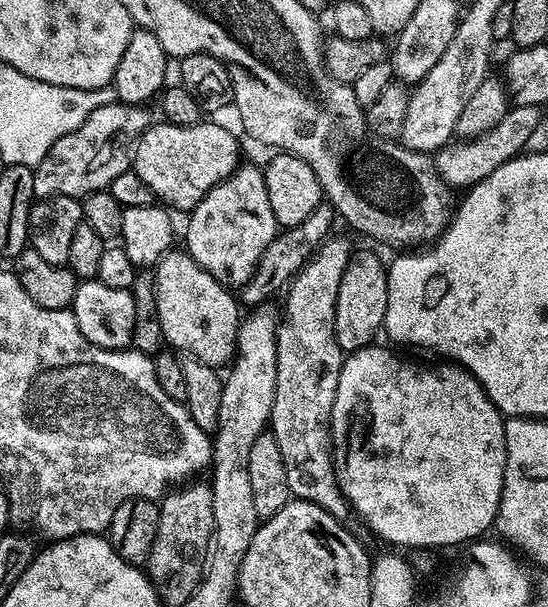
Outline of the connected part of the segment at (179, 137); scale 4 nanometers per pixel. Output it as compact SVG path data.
M167 121L159 122L153 122L136 140L131 170L150 185L153 196L161 204L177 207L183 213L191 212L210 189L236 170L241 162L240 143L220 123L201 121L190 127L179 127Z

